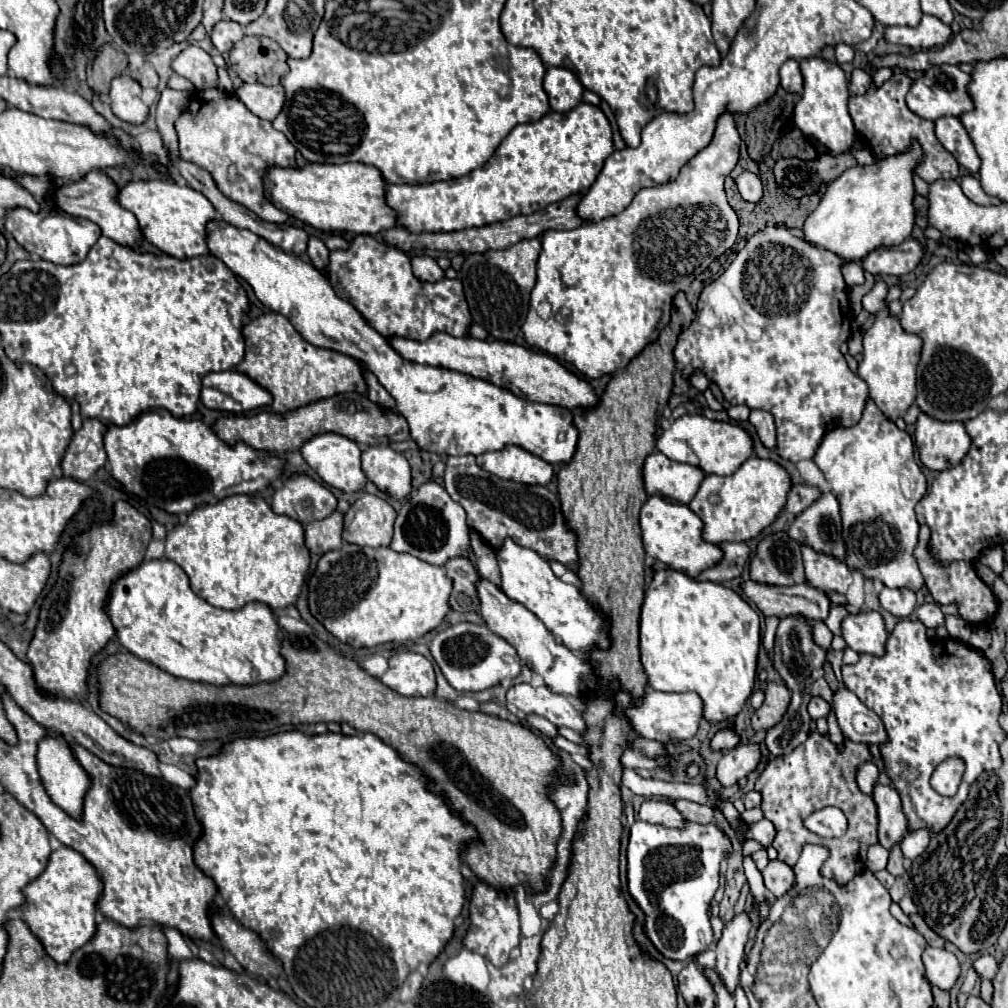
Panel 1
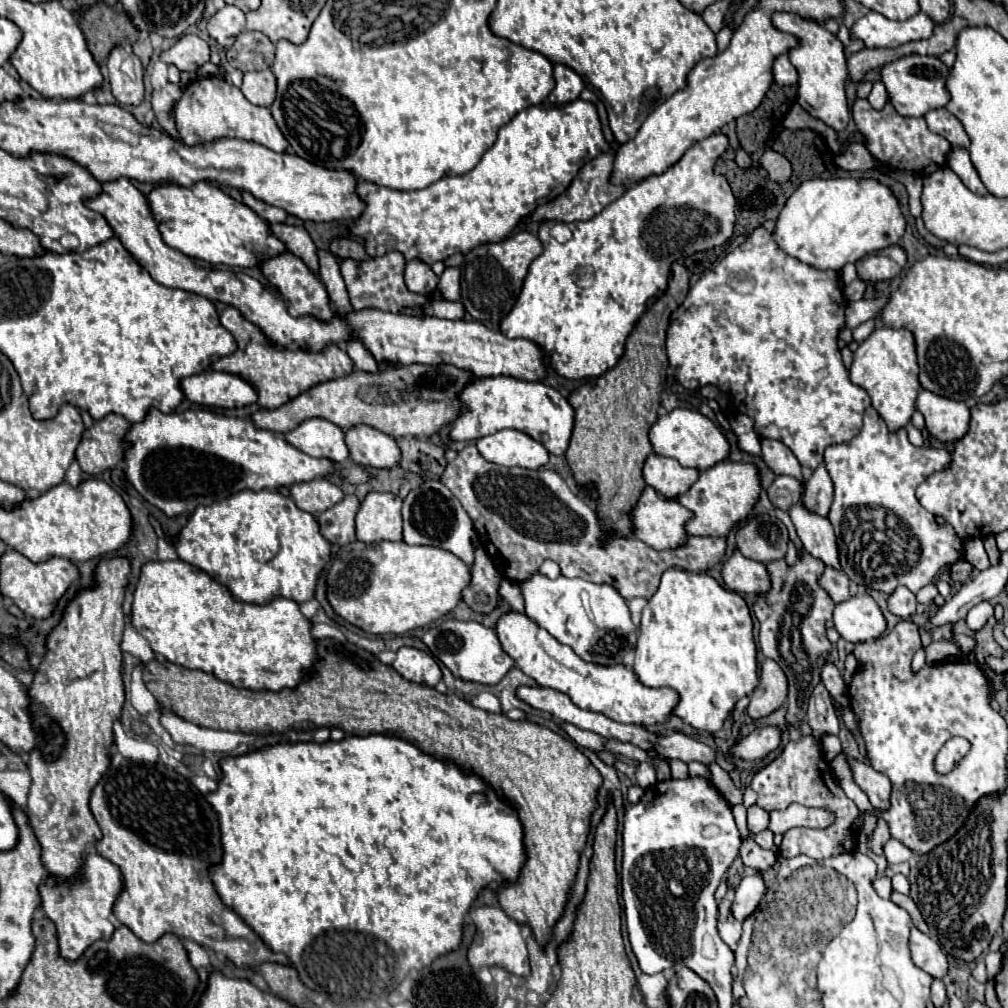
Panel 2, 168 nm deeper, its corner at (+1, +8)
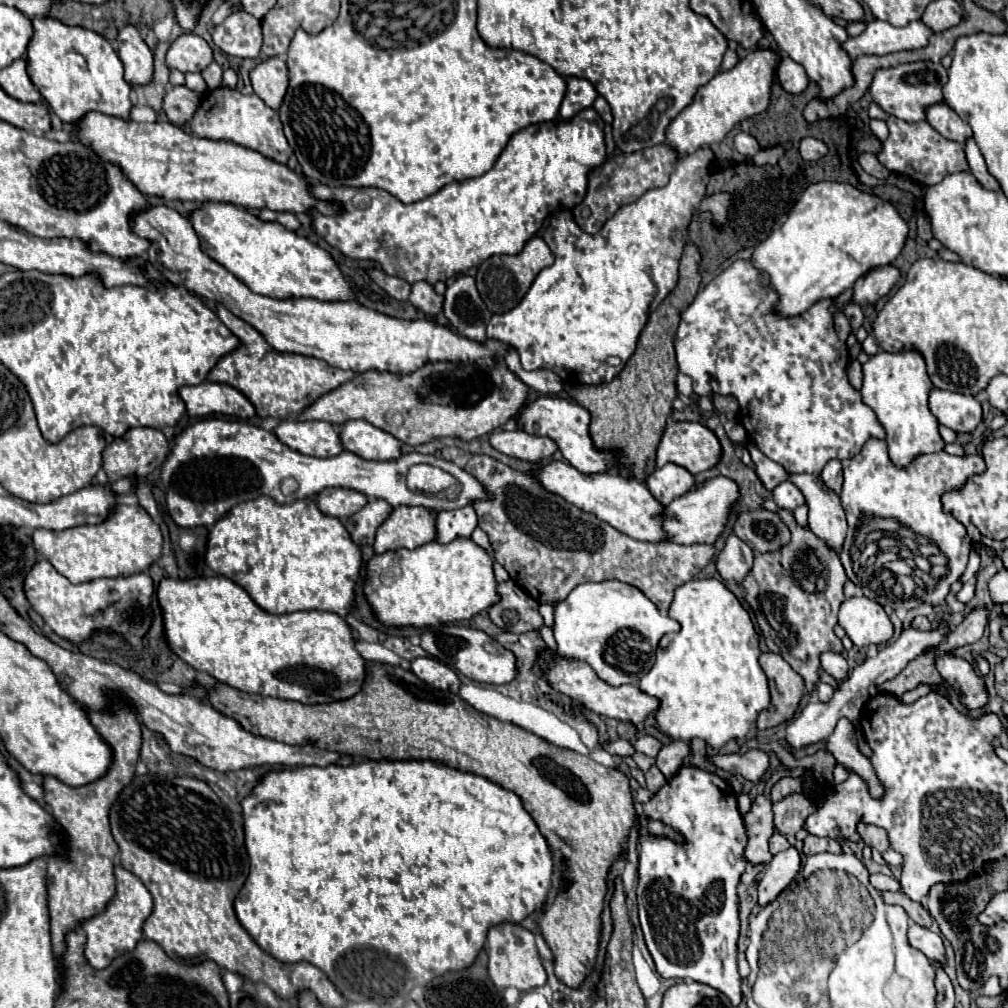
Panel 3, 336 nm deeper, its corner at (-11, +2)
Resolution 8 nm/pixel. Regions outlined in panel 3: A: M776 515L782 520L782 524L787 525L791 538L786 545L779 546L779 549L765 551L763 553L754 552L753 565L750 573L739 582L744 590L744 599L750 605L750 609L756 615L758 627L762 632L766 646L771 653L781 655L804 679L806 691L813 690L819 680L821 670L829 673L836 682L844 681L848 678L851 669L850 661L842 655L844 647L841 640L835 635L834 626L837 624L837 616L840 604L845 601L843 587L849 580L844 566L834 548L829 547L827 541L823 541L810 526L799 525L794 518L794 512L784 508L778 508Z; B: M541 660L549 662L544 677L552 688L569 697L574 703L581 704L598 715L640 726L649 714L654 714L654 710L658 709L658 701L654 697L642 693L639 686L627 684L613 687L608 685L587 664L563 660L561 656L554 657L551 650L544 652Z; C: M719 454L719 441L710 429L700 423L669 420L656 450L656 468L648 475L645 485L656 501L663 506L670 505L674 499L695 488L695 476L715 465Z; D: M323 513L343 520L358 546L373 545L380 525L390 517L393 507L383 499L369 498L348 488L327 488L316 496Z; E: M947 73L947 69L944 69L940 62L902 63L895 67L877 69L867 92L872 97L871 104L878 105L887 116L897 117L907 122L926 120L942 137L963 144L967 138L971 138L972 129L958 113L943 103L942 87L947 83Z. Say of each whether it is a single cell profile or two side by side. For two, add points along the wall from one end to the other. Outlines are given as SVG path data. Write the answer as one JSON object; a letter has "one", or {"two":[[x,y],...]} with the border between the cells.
{"A":{"two":[[840,653],[825,650],[819,656],[821,669]]},"B":"one","C":{"two":[[656,468],[667,462],[673,462],[695,475]]},"D":{"two":[[369,498],[364,506],[343,520]]},"E":{"two":[[942,103],[935,102],[930,104],[924,110],[925,119]]}}

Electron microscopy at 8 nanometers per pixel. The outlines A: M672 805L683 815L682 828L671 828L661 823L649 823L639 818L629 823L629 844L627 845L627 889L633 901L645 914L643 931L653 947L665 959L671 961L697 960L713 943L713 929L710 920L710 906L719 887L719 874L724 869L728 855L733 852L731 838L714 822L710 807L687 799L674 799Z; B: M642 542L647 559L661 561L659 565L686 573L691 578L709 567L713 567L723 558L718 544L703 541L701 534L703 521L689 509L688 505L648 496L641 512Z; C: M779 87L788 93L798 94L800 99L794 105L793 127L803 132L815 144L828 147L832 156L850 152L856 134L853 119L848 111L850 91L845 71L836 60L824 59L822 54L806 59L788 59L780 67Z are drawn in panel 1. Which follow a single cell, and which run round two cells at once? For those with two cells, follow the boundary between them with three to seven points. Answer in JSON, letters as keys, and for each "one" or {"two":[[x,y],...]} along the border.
{"A":{"two":[[686,820],[702,824],[713,822]]},"B":"one","C":{"two":[[799,62],[798,66],[802,75],[802,92],[799,95]]}}

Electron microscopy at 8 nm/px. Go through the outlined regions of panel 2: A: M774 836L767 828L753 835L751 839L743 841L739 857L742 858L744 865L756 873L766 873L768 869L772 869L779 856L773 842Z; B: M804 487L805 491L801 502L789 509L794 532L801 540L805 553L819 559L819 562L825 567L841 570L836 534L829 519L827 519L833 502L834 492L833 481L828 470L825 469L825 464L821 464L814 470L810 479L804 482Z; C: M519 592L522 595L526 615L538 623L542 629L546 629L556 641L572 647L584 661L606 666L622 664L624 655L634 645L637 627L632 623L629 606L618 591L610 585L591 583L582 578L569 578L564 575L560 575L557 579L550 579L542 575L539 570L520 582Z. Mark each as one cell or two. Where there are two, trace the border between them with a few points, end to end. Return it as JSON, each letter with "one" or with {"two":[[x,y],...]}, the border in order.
{"A":{"two":[[752,836],[753,840],[762,848],[775,849]]},"B":{"two":[[802,502],[802,505],[807,510],[826,518]]},"C":"one"}

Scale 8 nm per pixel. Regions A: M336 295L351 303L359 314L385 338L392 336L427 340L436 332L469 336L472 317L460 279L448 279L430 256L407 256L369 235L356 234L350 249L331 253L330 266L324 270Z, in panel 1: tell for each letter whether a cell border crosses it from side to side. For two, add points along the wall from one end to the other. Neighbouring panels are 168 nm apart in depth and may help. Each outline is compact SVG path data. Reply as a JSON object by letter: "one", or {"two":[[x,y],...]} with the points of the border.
{"A":{"two":[[411,259],[411,271],[420,280],[435,282],[444,277]]}}

